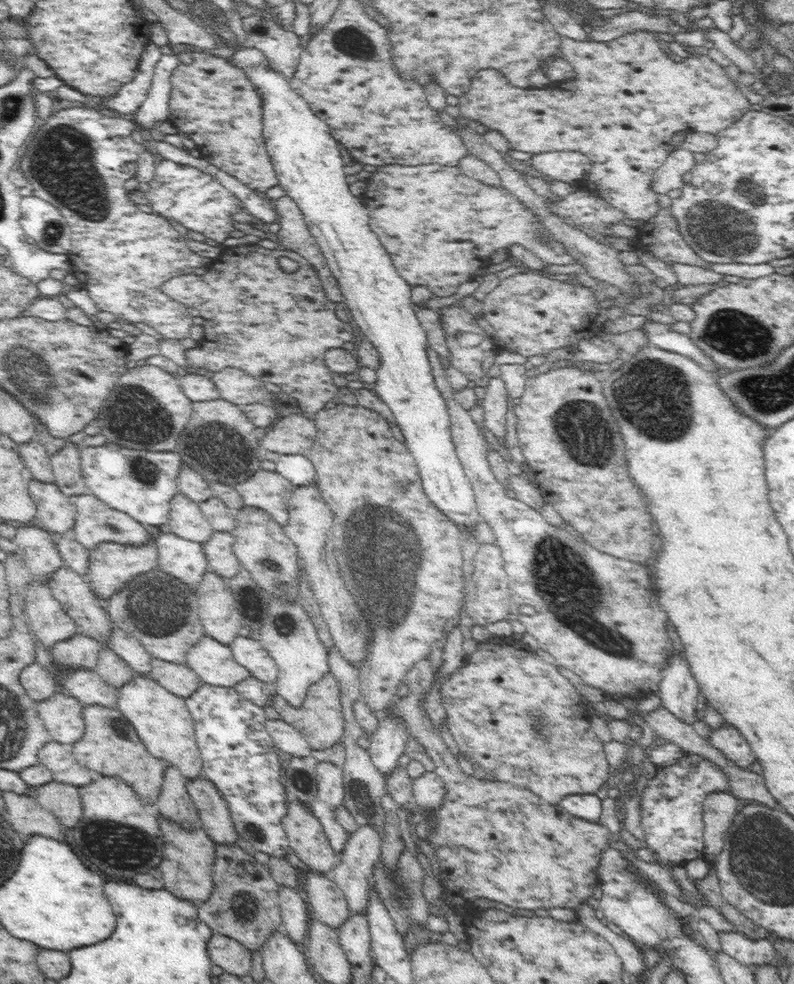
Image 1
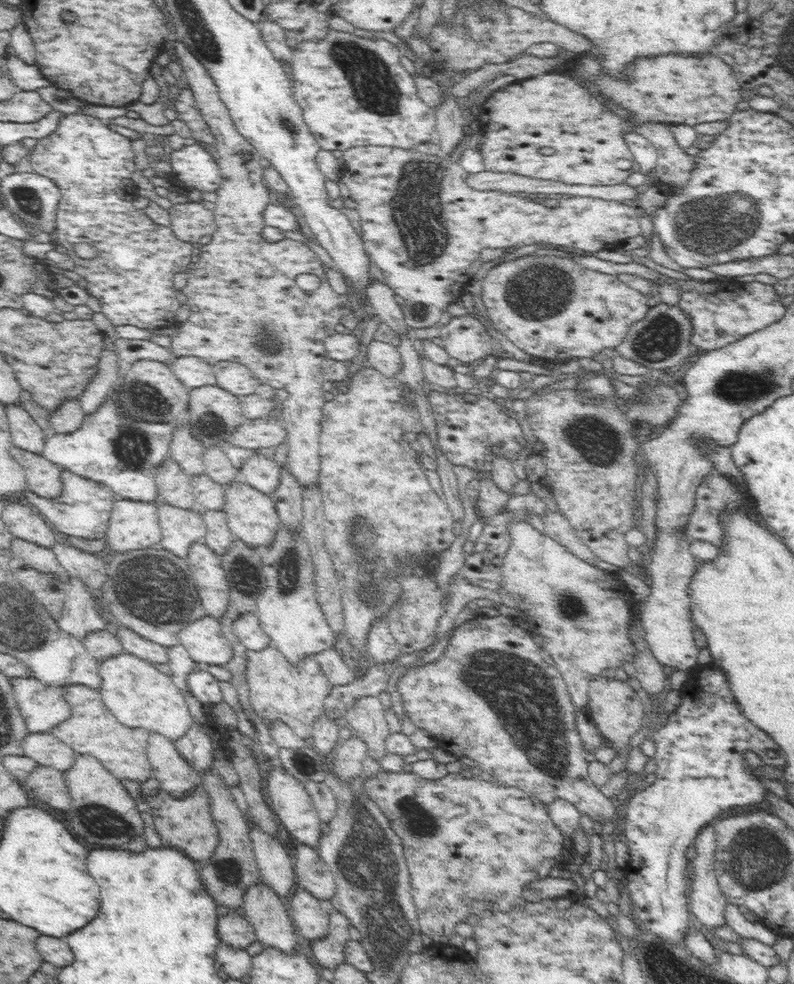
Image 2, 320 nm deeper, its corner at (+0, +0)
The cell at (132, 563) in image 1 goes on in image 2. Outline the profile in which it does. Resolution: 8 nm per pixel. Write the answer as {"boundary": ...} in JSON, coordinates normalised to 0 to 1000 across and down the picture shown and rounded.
{"boundary":[[[149,506],[142,512],[132,543],[140,565],[166,559],[200,556],[203,540],[198,515],[200,510]]]}

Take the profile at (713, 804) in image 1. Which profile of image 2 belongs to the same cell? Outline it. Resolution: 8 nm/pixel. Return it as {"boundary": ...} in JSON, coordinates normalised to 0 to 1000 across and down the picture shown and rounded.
{"boundary":[[[893,837],[883,841],[873,854],[873,858],[877,863],[877,872],[870,874],[874,885],[872,892],[866,893],[872,901],[872,907],[869,907],[866,914],[868,927],[874,929],[877,935],[892,945],[901,944],[916,939],[913,924],[917,919],[909,904],[906,902],[904,893],[902,893],[901,889],[901,864],[903,859],[901,841]]]}

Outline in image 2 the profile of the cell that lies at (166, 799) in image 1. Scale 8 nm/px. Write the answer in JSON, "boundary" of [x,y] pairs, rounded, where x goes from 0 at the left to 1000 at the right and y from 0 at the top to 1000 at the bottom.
{"boundary":[[[188,744],[185,767],[202,803],[218,810],[230,810],[253,797],[253,787],[224,765],[220,754],[207,747]]]}

